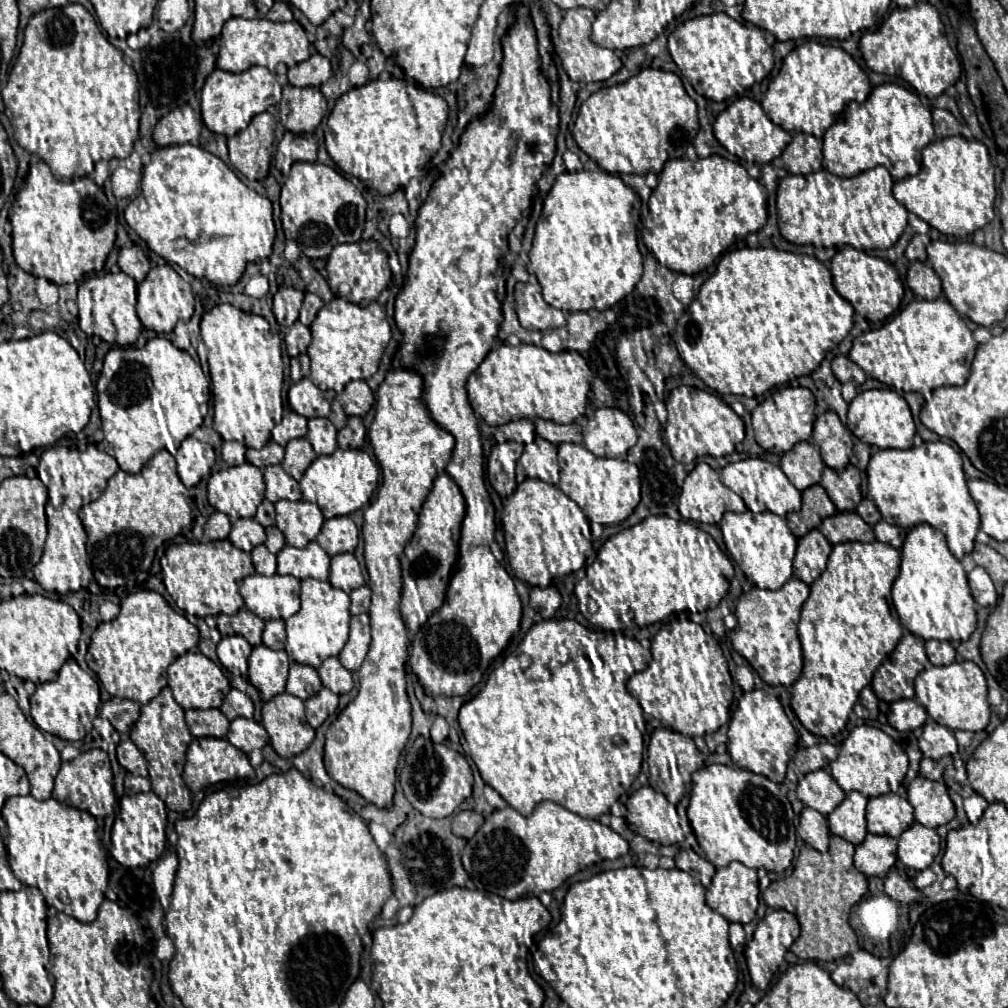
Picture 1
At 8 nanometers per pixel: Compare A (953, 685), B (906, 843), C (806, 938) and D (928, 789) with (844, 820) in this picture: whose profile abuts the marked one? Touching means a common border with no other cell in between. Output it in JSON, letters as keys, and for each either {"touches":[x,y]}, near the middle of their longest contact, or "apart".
{"A":"apart","B":"apart","C":{"touches":[843,838]},"D":"apart"}

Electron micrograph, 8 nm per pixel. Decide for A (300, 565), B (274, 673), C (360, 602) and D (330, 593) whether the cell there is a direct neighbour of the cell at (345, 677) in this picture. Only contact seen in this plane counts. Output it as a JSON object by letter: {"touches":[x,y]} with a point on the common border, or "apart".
{"A":"apart","B":"apart","C":"apart","D":{"touches":[325,658]}}

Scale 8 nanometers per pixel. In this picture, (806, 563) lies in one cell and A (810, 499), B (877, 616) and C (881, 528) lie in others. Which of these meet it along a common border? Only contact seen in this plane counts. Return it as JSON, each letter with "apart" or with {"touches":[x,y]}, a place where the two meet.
{"A":{"touches":[808,532]},"B":{"touches":[824,568]},"C":"apart"}

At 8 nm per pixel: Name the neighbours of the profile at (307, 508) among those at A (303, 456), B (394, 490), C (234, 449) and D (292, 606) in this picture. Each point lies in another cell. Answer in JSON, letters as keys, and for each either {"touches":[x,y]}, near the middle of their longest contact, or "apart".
{"A":"apart","B":"apart","C":"apart","D":"apart"}

